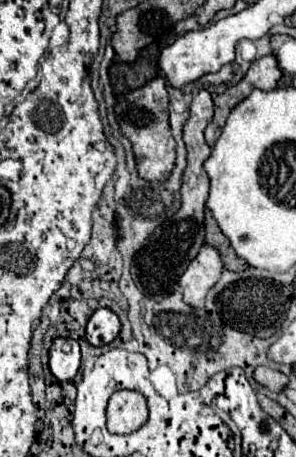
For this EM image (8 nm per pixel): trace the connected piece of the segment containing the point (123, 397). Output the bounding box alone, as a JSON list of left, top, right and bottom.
[107,391,147,433]

